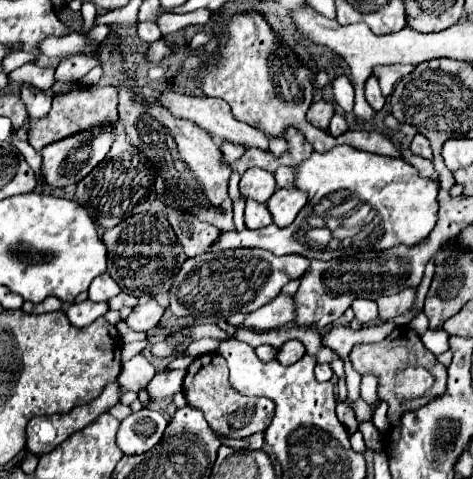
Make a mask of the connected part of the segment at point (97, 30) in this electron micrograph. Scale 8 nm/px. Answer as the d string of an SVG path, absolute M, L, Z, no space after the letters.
M100 24L100 26L94 26L90 32L86 32L84 36L88 36L88 40L92 40L92 44L100 44L100 40L106 40L108 34L110 34L108 26Z

